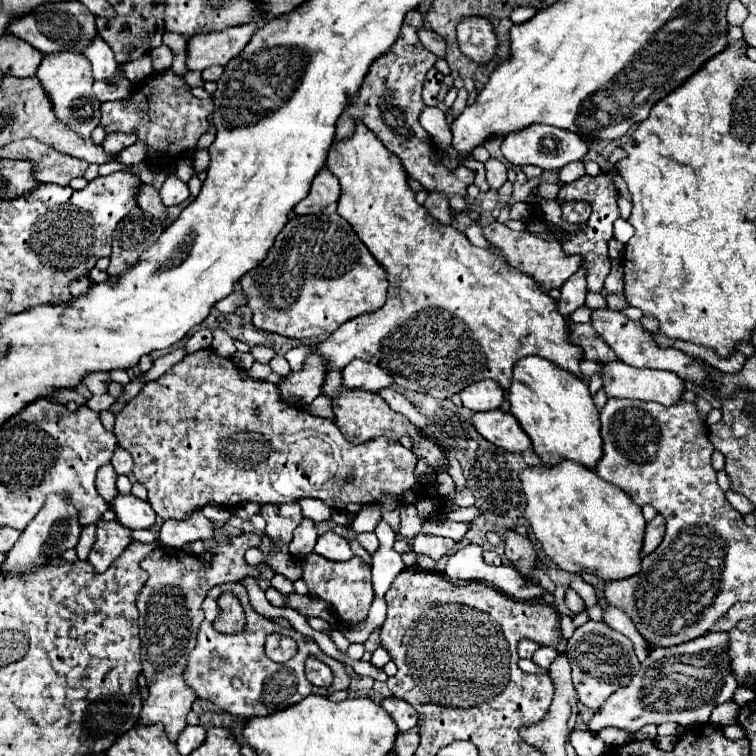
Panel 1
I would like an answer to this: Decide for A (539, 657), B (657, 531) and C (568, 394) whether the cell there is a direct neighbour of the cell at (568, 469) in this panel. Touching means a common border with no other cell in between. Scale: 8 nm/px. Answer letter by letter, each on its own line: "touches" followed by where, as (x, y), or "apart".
A: apart
B: touches (643, 540)
C: touches (572, 461)

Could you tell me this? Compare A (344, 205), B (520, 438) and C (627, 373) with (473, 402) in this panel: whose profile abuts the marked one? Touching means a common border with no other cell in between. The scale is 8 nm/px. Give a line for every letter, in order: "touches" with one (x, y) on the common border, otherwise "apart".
A: touches (486, 379)
B: touches (486, 411)
C: apart

